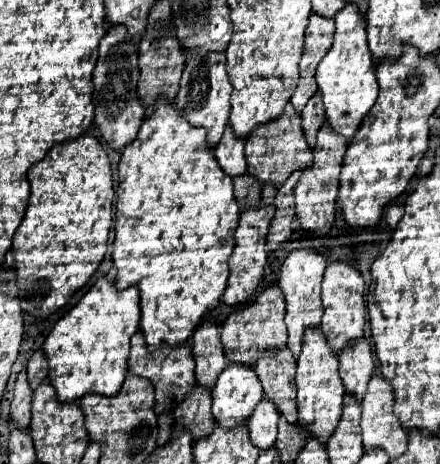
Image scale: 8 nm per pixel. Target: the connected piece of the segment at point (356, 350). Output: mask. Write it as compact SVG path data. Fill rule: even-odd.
M359 339L349 345L339 355L339 375L343 379L345 391L353 395L357 401L363 399L367 391L367 383L373 375L373 355L367 339Z

